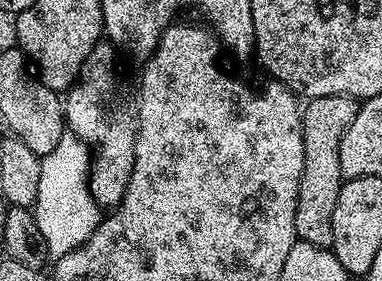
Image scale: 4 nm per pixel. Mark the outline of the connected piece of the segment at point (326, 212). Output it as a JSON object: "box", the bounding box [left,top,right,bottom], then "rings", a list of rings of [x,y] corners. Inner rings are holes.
{"box":[294,95,359,247],"rings":[[[346,95],[313,97],[303,106],[304,158],[302,159],[302,179],[298,187],[298,207],[294,219],[296,236],[301,241],[325,247],[332,244],[334,207],[338,203],[340,186],[346,180],[340,166],[340,148],[342,139],[350,123],[354,123],[354,115],[358,115],[359,110],[357,98]]]}

